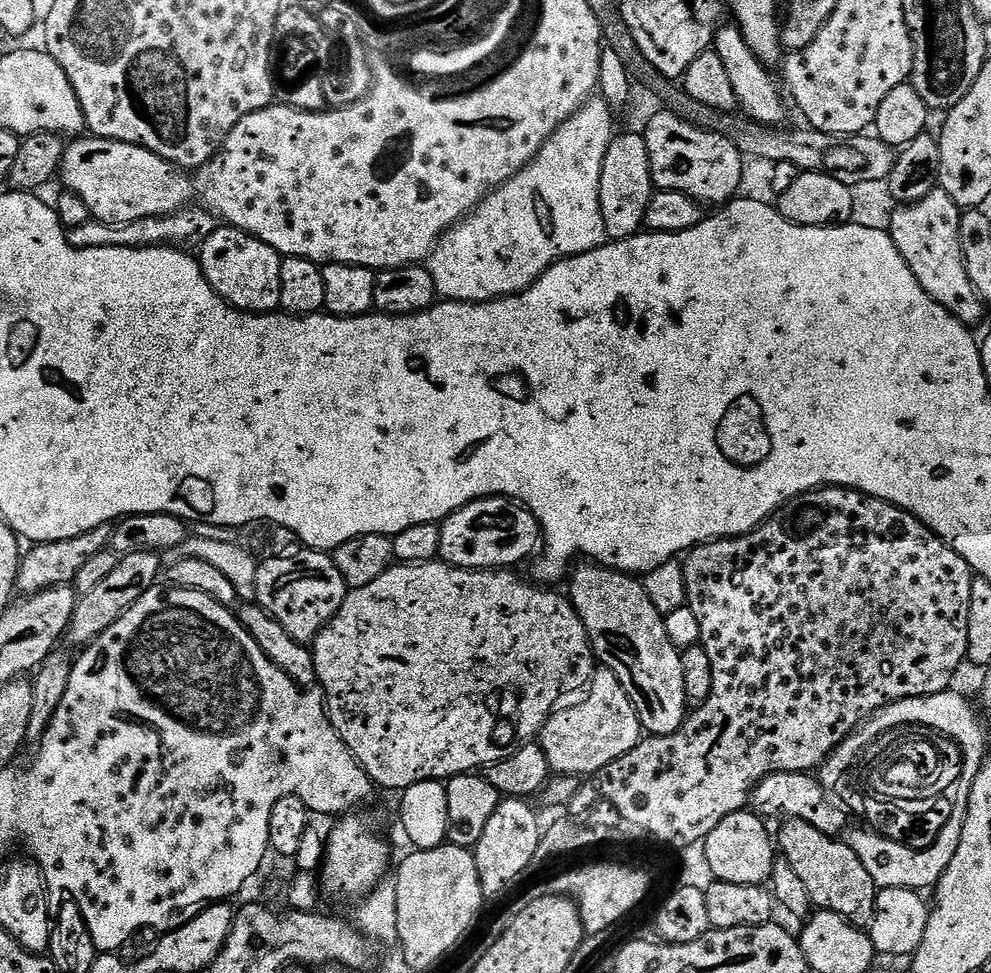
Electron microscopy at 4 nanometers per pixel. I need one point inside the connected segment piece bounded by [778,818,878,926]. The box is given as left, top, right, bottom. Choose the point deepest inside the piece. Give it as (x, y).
(833, 874)

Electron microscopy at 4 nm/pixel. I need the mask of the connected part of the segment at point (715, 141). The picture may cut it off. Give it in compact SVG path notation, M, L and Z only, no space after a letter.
M667 110L659 112L643 128L642 135L650 154L652 182L657 189L681 192L701 206L723 206L739 193L736 191L746 175L744 156L729 138L692 125Z

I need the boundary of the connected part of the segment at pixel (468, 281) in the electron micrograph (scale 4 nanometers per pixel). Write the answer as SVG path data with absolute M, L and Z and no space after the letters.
M603 98L587 100L583 108L575 112L565 124L561 124L559 130L544 143L538 155L518 175L506 181L501 188L496 188L474 211L468 213L464 219L456 223L453 228L449 228L440 237L440 240L436 243L436 247L432 249L431 256L426 261L426 267L428 273L434 278L434 286L437 293L444 300L461 300L462 302L484 304L487 300L499 300L501 296L516 296L519 292L524 292L528 289L557 260L566 260L569 256L581 256L605 244L608 240L608 235L606 234L606 222L602 222L600 183L602 182L602 162L606 158L606 150L610 146L614 135L614 129L612 129L612 112L614 112L613 105L609 104Z

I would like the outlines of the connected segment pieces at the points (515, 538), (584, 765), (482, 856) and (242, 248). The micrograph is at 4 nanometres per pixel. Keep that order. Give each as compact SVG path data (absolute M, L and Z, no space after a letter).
M487 496L450 514L440 524L439 559L456 568L508 570L520 564L541 543L540 524L529 508L506 496Z
M600 666L592 674L592 683L585 700L572 704L569 708L560 706L548 717L538 733L538 742L548 759L548 767L561 776L598 774L614 758L622 758L642 739L640 719L630 702L630 694L618 682L610 669Z
M518 796L501 799L482 838L478 838L474 855L478 866L478 882L485 897L506 895L519 882L520 875L537 859L542 823L539 814L528 804L531 803L527 799Z
M217 226L198 249L206 282L226 303L241 312L275 312L280 308L280 253L266 242L231 226Z

